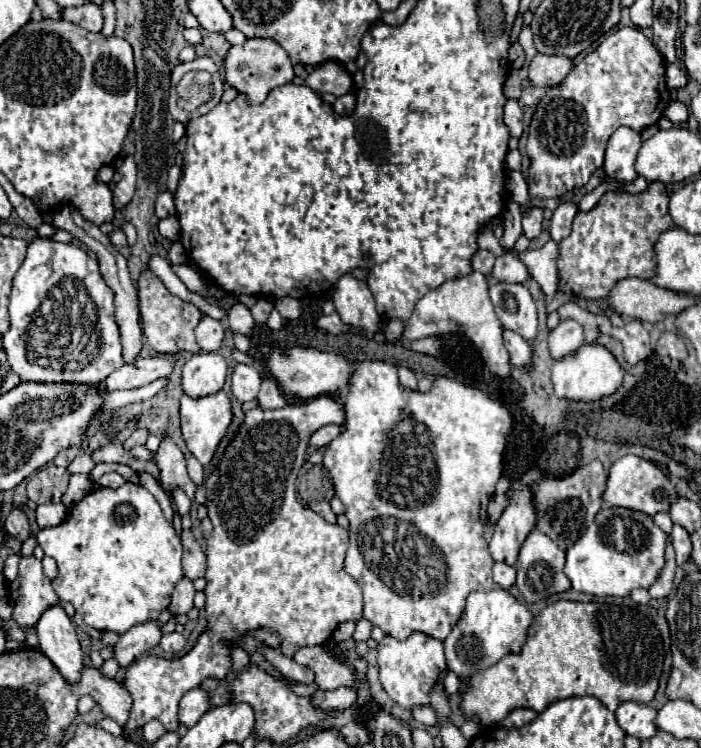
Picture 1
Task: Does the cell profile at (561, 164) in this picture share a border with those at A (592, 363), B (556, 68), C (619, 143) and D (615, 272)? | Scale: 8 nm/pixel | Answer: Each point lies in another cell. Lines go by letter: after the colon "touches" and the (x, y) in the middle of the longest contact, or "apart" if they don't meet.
A: apart
B: touches (562, 80)
C: touches (612, 134)
D: apart

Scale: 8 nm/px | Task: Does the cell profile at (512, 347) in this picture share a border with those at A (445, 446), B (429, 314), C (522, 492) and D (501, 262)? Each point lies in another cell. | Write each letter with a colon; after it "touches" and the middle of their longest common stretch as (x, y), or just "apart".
A: apart
B: touches (506, 348)
C: apart
D: apart

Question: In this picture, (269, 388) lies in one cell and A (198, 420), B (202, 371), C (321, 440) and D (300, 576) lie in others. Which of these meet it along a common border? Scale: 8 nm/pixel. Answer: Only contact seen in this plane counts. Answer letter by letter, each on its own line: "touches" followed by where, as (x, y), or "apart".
A: apart
B: apart
C: apart
D: touches (274, 410)

